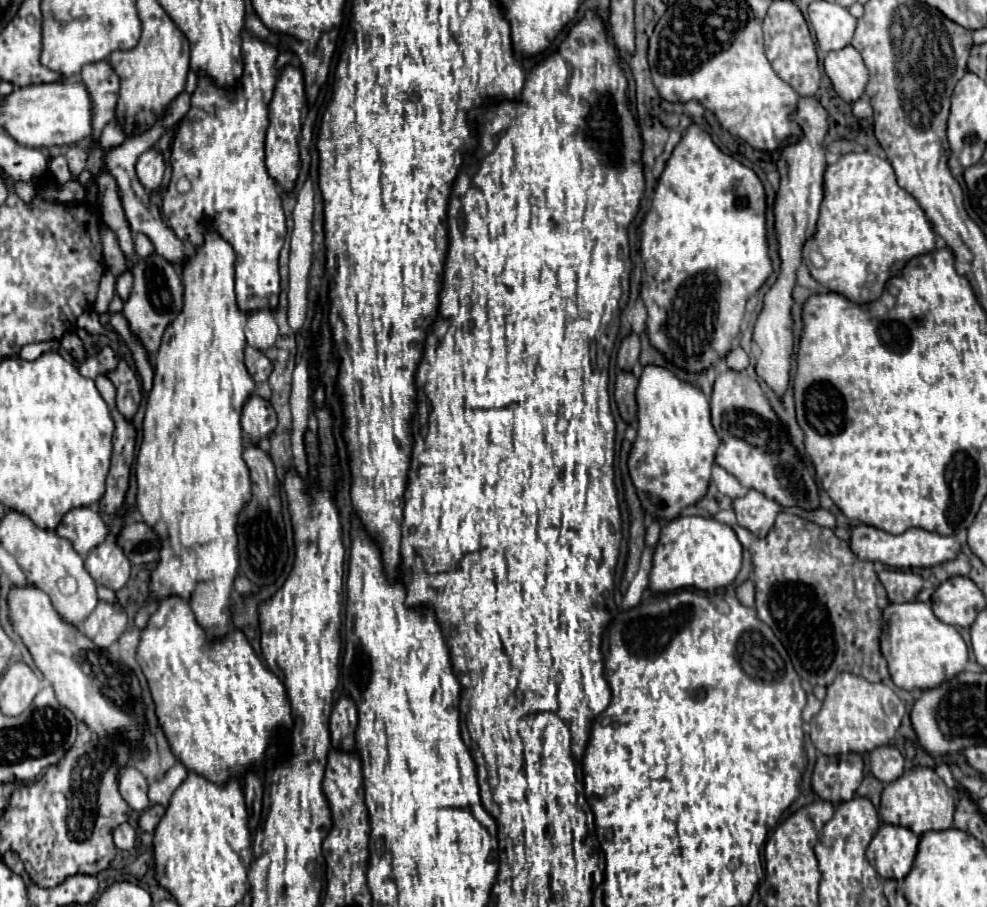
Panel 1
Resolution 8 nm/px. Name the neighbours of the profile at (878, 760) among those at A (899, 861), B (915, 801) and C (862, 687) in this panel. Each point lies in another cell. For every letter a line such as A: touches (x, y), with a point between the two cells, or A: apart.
A: apart
B: touches (897, 778)
C: touches (879, 747)

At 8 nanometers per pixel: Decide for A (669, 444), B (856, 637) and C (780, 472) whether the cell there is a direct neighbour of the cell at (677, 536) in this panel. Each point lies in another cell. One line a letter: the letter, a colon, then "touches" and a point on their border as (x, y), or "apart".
A: touches (672, 519)
B: touches (736, 536)
C: apart

